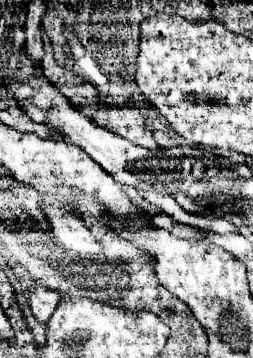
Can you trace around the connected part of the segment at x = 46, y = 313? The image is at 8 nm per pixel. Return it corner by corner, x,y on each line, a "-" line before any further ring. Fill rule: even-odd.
33,285
31,289
29,289
29,307
31,307
31,313
33,313
33,317
41,323
41,325
45,325
45,321
49,321
49,317
53,315
53,309
55,309
55,305
57,305
57,297
59,297
59,293
57,291
51,291
49,287
45,287
45,285

